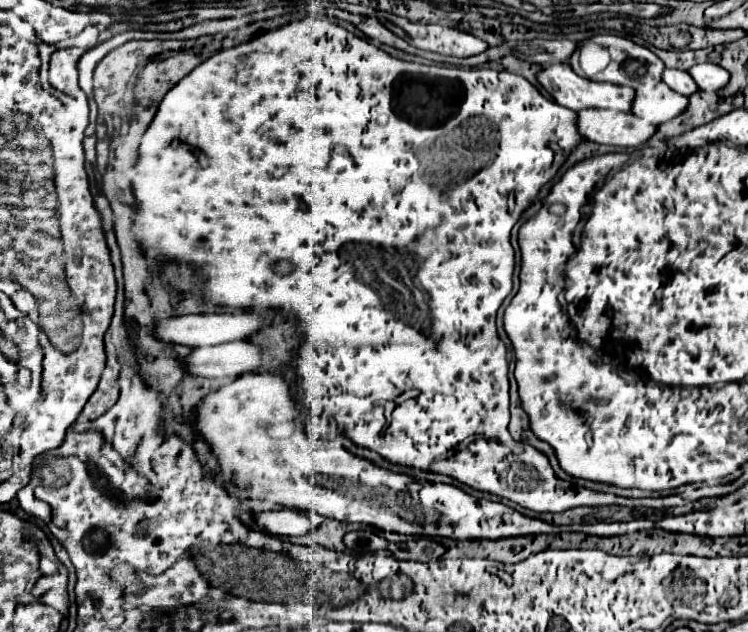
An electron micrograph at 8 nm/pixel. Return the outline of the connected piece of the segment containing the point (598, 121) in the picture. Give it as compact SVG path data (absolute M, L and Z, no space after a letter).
M580 110L576 112L576 126L590 142L624 148L642 146L656 130L656 126L642 122L638 116L616 110Z

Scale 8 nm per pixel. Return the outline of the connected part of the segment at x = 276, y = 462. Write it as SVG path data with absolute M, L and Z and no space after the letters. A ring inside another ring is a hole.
M242 374L234 382L206 394L202 402L198 402L198 422L196 430L208 442L220 474L224 482L232 482L234 486L248 490L252 498L270 500L276 504L280 500L282 506L308 510L326 518L334 518L338 522L358 522L368 524L382 532L396 532L404 536L442 536L452 540L498 540L510 536L530 536L530 534L556 534L556 532L586 532L594 536L618 536L622 532L622 522L606 524L572 524L572 526L552 526L540 518L522 516L514 508L490 502L490 500L476 500L462 492L456 486L448 484L430 484L418 482L404 474L394 474L390 470L382 470L368 460L356 458L346 452L342 446L332 442L324 442L318 438L308 436L304 426L304 412L298 412L292 398L288 384L276 374Z

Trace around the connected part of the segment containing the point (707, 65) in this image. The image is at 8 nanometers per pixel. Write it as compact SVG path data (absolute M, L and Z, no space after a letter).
M704 62L704 64L696 64L690 70L690 76L694 78L694 82L698 84L700 90L718 90L722 86L726 86L730 74L712 62Z

